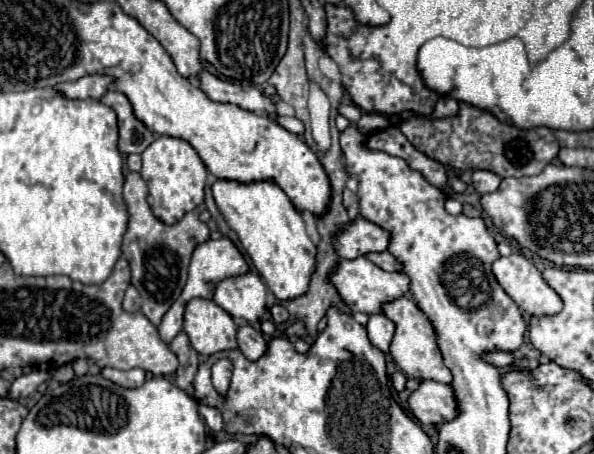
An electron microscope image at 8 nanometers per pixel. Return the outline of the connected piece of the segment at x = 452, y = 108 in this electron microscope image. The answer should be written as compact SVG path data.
M442 96L437 102L434 111L428 118L430 119L442 119L446 117L454 116L459 111L458 101L449 96Z

